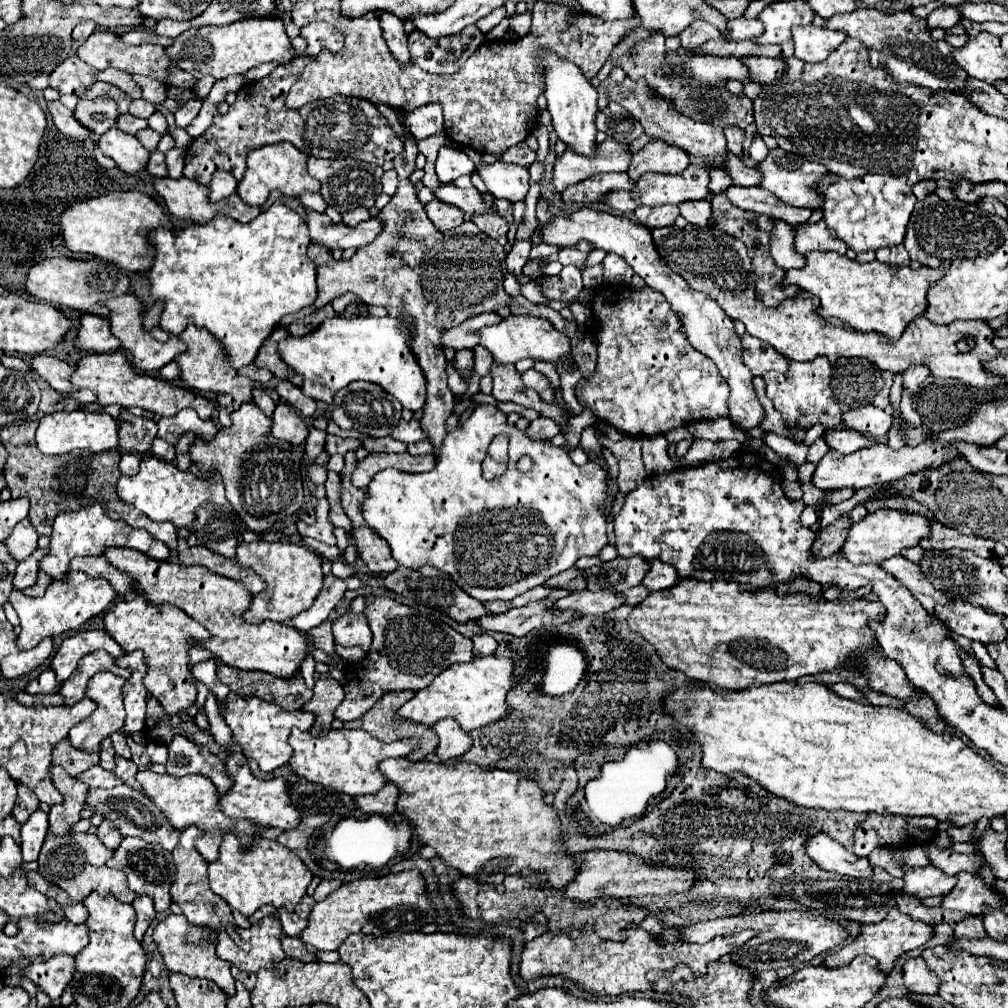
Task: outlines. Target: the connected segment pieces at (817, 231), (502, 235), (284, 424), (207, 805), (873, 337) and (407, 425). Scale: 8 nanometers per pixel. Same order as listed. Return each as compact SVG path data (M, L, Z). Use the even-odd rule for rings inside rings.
M816 222L816 224L806 224L802 226L798 232L796 232L796 238L794 238L794 248L800 252L800 254L806 254L810 250L820 250L820 252L828 252L828 250L834 250L838 252L840 256L846 254L846 246L844 242L840 242L832 232L826 230L824 222Z
M482 212L482 214L476 214L476 216L472 216L472 222L480 230L484 230L488 236L496 238L502 246L508 242L506 234L508 234L508 228L510 226L508 226L506 218L502 218L498 212Z
M278 404L272 414L272 434L290 444L302 444L308 436L308 428L288 404Z
M144 770L136 774L136 780L140 782L142 790L146 792L146 796L162 810L164 818L170 822L170 826L174 830L184 830L184 826L198 826L200 830L204 830L204 836L200 836L196 840L196 850L208 860L214 862L216 860L216 852L220 846L220 838L226 832L236 832L238 838L242 840L242 844L250 844L252 838L258 834L258 826L250 826L250 822L244 820L232 820L230 816L222 814L216 806L218 802L218 792L214 788L214 784L206 778L206 776L170 776L170 774L156 774L152 770Z
M686 224L686 228L670 226L670 228L654 228L652 230L652 240L656 244L658 254L662 260L672 268L678 270L678 274L688 282L690 288L704 292L712 300L718 302L718 306L732 318L740 320L746 326L746 332L754 338L760 338L774 346L780 354L786 358L796 358L796 360L810 360L816 356L826 356L830 362L836 362L842 356L862 356L870 364L878 366L880 370L888 372L904 372L910 364L926 362L932 370L934 376L940 378L958 378L966 382L968 386L976 388L992 388L1000 384L1000 378L992 378L984 374L980 360L984 358L994 358L1000 354L990 340L994 332L988 328L986 322L972 322L972 320L956 320L950 324L936 326L928 322L924 316L914 318L904 334L892 342L884 334L878 332L856 332L850 326L842 322L828 322L820 318L818 306L820 300L808 292L802 292L796 298L790 298L788 302L776 306L776 308L766 308L760 304L760 300L754 296L754 278L752 278L752 264L746 254L744 242L738 238L732 238L724 234L722 230L714 228L712 224L708 226L694 226ZM974 334L974 348L970 352L962 354L956 348L958 340L970 340Z
M412 418L410 422L402 420L402 422L392 430L392 438L394 438L394 440L400 438L400 442L410 444L410 442L420 442L420 440L424 440L424 432L420 430L420 422Z

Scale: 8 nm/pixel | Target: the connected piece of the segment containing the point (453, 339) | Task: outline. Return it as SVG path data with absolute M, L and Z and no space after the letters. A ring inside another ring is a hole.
M494 312L480 314L476 318L468 318L468 322L462 322L460 326L442 332L442 346L444 348L450 346L454 350L460 350L460 348L470 348L472 350L478 344L478 336L474 332L492 324L492 322L498 322L498 320L500 320L500 316L494 314Z

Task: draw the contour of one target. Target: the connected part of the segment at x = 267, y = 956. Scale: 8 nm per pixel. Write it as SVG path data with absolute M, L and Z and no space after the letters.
M266 916L250 928L238 928L236 932L244 942L250 944L250 950L244 952L240 948L220 948L220 954L226 954L226 960L230 960L236 968L244 972L258 972L260 968L272 970L280 960L284 960L284 952L280 946L280 920Z

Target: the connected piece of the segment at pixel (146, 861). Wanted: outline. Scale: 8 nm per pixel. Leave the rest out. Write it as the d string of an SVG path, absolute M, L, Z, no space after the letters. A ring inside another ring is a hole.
M122 838L120 846L114 850L114 854L106 862L106 866L122 870L126 874L128 888L136 894L150 896L154 900L156 912L168 910L168 906L170 906L170 882L172 882L172 874L176 874L172 854L168 850L164 850L162 846L156 846L156 844L152 846L140 838Z

